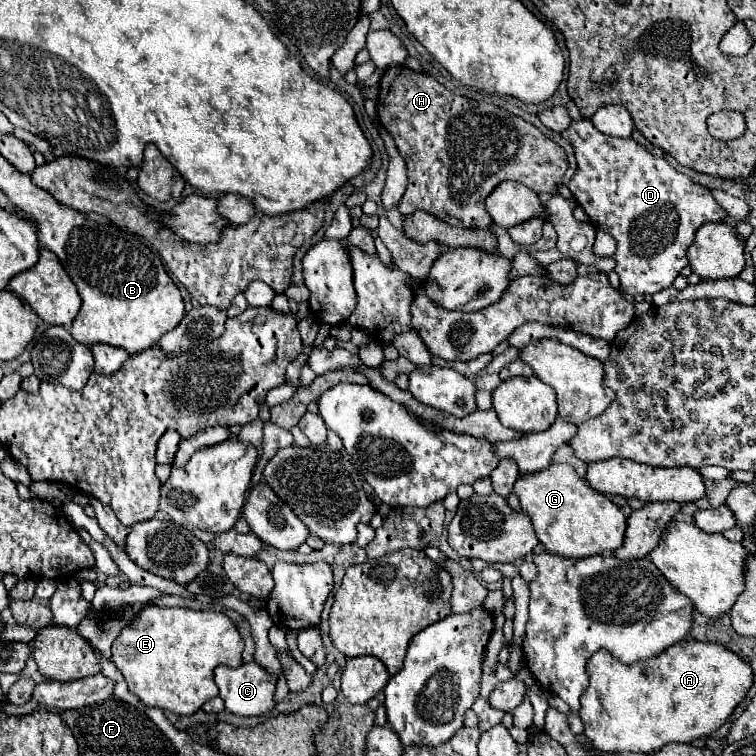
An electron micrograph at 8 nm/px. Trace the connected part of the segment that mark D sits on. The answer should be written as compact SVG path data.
M589 119L573 121L567 131L561 133L567 141L571 141L577 157L577 171L569 181L569 189L589 219L597 229L609 233L617 241L617 249L613 253L615 273L621 279L623 291L631 295L653 295L673 283L683 267L687 267L685 251L695 239L697 229L709 221L723 221L727 211L713 199L711 191L703 185L693 183L687 175L675 171L663 157L651 155L631 137L609 137L591 127Z

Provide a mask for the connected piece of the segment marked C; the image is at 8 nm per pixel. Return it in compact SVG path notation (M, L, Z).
M243 663L237 669L219 665L215 669L219 697L229 713L241 717L257 717L275 707L273 693L277 677L269 675L259 663Z

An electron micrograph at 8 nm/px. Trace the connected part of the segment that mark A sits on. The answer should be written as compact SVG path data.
M691 637L667 647L655 657L631 665L625 665L613 659L607 651L599 649L587 661L587 675L589 685L581 695L579 717L585 727L583 735L587 735L591 745L601 753L651 753L667 743L691 743L693 739L705 737L729 719L753 683L751 667L733 651L723 645L701 643Z

